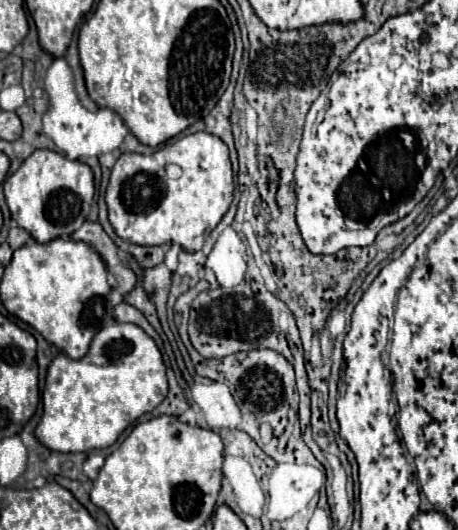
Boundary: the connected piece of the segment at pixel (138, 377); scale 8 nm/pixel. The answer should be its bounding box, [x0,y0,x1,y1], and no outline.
[35,323,167,453]

